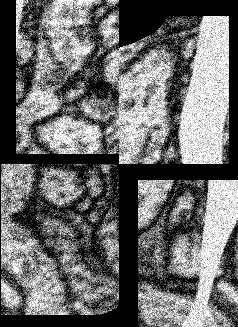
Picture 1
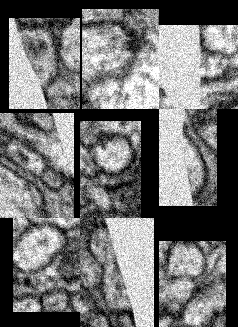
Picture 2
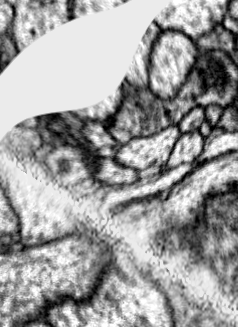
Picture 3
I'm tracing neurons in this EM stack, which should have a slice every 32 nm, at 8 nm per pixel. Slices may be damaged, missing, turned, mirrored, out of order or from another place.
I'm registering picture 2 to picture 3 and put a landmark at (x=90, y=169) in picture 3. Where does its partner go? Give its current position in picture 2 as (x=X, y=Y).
(x=48, y=157)

